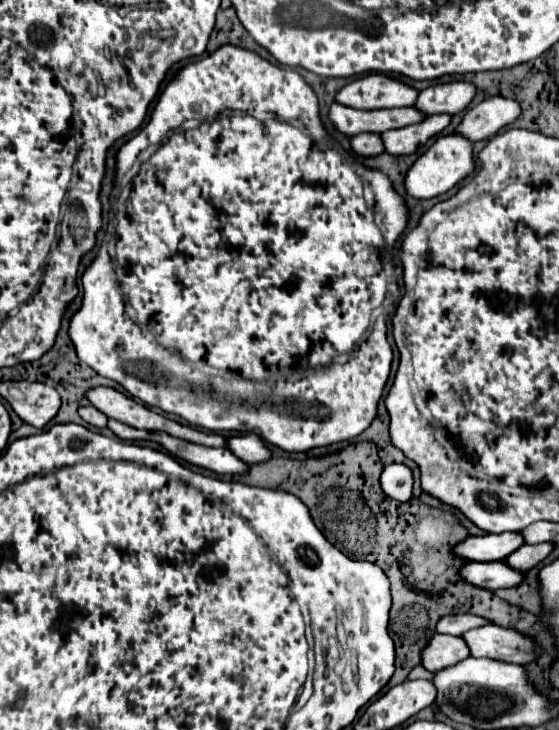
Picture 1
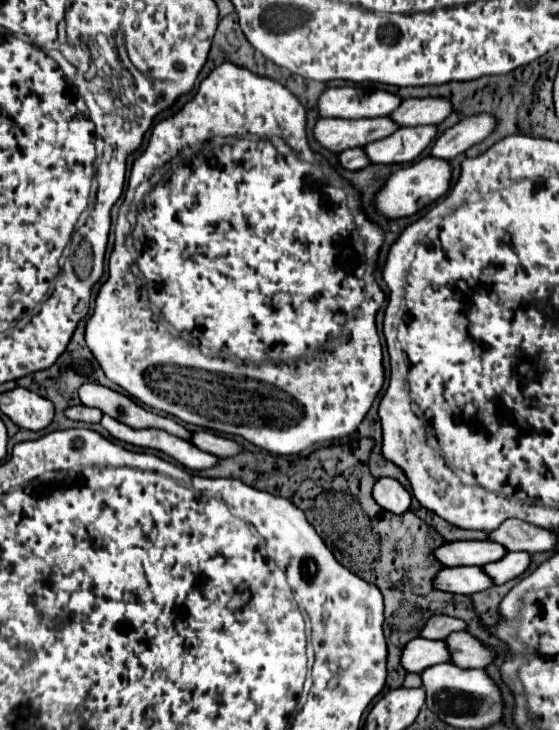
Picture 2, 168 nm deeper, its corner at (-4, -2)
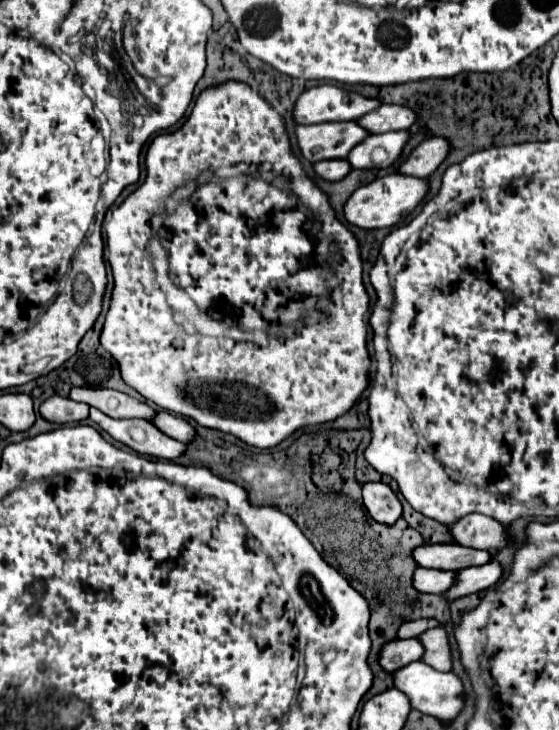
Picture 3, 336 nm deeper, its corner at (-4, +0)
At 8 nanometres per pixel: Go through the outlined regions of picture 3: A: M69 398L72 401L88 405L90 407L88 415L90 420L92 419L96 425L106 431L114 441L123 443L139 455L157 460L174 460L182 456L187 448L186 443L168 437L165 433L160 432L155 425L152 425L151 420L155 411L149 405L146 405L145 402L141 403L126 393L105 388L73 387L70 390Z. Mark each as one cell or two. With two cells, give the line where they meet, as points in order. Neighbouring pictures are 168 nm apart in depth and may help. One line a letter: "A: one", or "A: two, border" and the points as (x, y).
A: two, border (90, 407), (93, 406), (113, 418), (138, 417), (150, 421)

